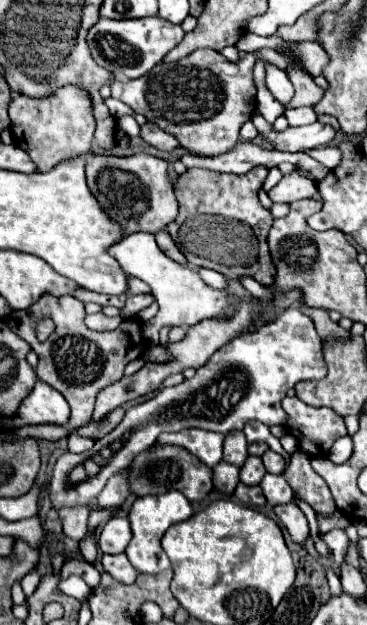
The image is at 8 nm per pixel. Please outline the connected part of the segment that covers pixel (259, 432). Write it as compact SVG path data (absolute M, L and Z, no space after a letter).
M248 422L248 424L244 426L244 434L246 434L246 440L248 440L250 444L252 444L252 442L268 442L268 444L270 444L270 450L280 452L282 456L285 456L285 469L288 467L289 455L284 452L284 448L282 448L280 440L278 440L278 438L274 438L274 436L270 434L268 426L264 426L262 422Z

